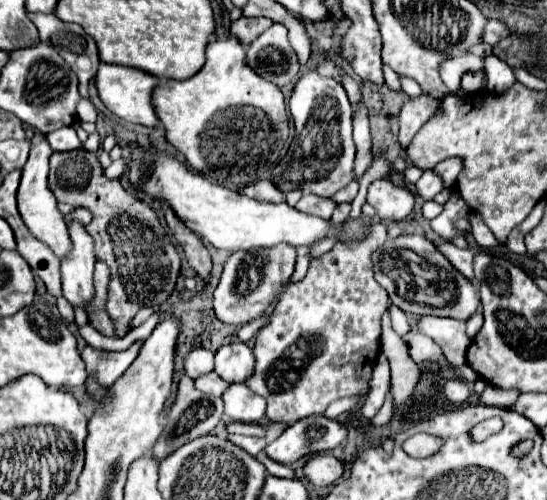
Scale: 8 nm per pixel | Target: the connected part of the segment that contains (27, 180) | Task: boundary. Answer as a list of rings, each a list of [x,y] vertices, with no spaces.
[[[35,134],[31,140],[31,154],[27,164],[23,166],[23,176],[21,176],[21,184],[17,190],[17,206],[19,206],[19,214],[25,222],[25,226],[39,238],[43,240],[57,256],[65,256],[71,250],[71,242],[69,242],[69,234],[67,234],[67,226],[63,220],[63,214],[57,206],[57,200],[53,196],[53,192],[47,186],[47,170],[49,170],[49,154],[53,154],[53,150],[49,148],[49,144],[45,142],[43,134]]]

